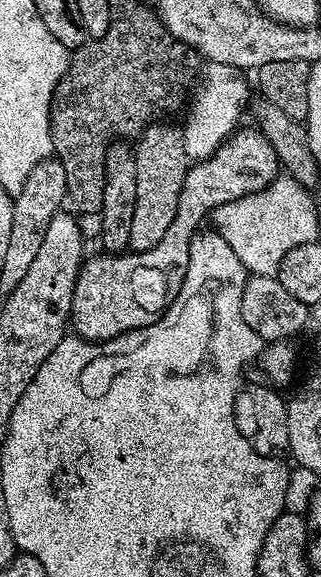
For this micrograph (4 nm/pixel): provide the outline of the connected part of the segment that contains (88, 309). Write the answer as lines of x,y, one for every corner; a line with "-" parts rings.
257,127
250,128
236,129
213,155
188,168
177,215
157,247
144,253
103,251
100,257
88,256
84,260
71,300
70,324
78,336
92,343
106,343
122,333
149,327
177,299
189,267
189,243
200,232
199,224
206,222
222,204
259,192
280,176
277,151
273,151
269,139

